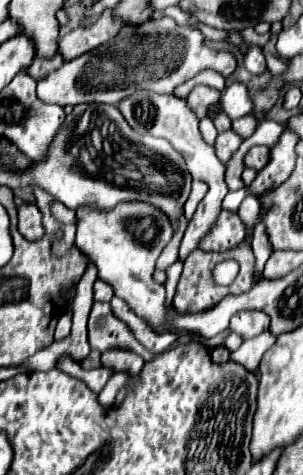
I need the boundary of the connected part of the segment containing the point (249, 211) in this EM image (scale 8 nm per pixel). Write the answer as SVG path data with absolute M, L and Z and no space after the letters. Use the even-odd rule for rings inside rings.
M246 196L244 198L244 202L240 204L240 208L237 211L240 220L244 222L244 226L248 228L248 230L252 230L254 228L254 224L258 222L258 214L260 214L260 202L254 198L254 196Z

